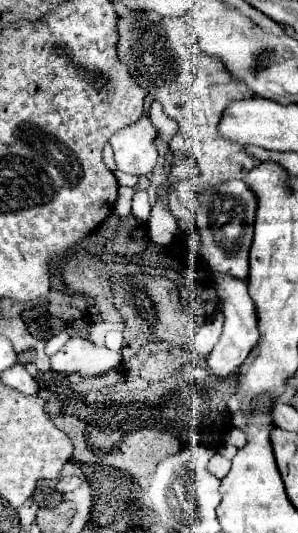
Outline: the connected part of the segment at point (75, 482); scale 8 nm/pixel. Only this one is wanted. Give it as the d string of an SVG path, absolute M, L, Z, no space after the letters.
M66 477L66 479L60 479L60 483L56 485L56 491L60 493L68 493L68 491L74 491L76 487L80 487L84 481L80 477Z

